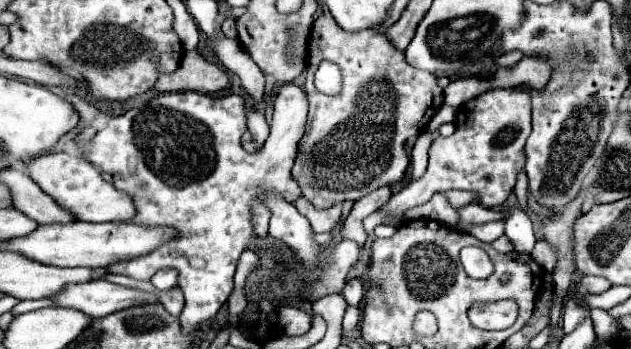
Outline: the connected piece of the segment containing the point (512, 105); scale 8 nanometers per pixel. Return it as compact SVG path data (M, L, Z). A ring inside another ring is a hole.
M491 89L467 103L463 103L457 109L457 131L451 137L437 137L429 149L429 167L425 175L409 185L405 185L401 191L397 191L379 211L385 215L403 215L407 209L427 203L435 193L439 191L475 191L479 193L479 203L485 207L497 207L501 205L509 193L515 187L519 171L525 167L525 141L531 133L531 99L527 91L519 89Z

